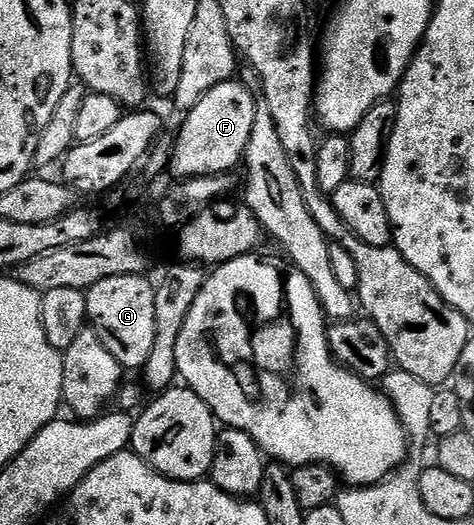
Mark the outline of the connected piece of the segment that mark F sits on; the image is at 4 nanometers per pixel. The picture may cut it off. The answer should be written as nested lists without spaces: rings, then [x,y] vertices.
[[[238,80],[216,84],[216,88],[205,94],[183,117],[186,119],[178,130],[178,139],[172,142],[169,173],[174,173],[178,180],[230,174],[233,166],[245,159],[255,109],[255,95],[253,98],[249,88],[241,86]]]

